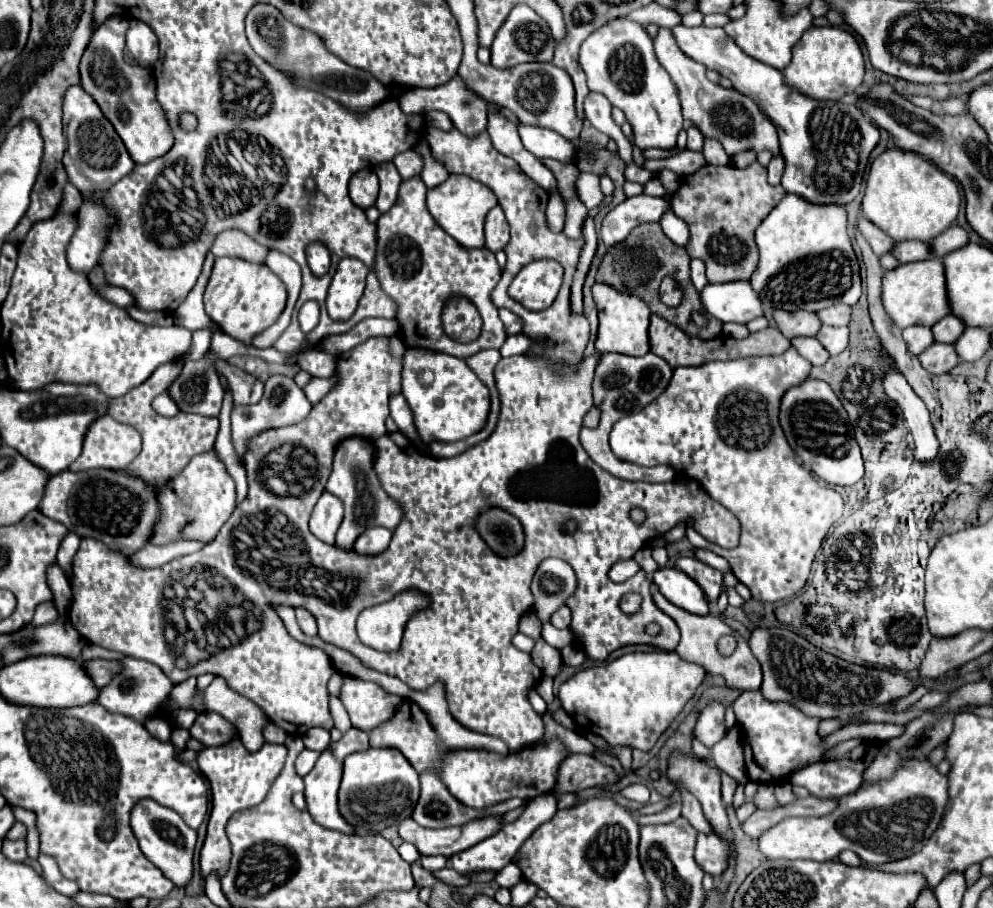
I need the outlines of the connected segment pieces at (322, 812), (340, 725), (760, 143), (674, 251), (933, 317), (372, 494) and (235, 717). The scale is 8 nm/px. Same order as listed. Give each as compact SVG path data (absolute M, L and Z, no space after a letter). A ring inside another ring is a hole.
M324 750L316 766L304 776L304 796L312 820L324 828L338 830L344 834L354 834L356 828L348 824L338 810L338 786L342 776L342 764Z
M331 696L329 700L329 706L334 727L340 730L342 733L348 731L352 727L352 724L350 722L348 713L338 697Z
M668 28L658 30L658 36L654 38L654 50L658 62L666 68L670 78L674 78L674 84L678 88L678 98L682 104L682 116L686 120L692 120L694 126L704 134L704 138L718 140L730 158L746 150L754 150L754 152L770 150L772 156L780 154L776 128L770 120L766 120L766 116L760 112L754 100L742 96L736 90L722 88L720 84L710 82L706 78L706 68L680 52Z
M656 222L636 226L632 230L632 234L624 242L612 246L604 254L604 258L602 258L600 266L598 266L596 282L614 286L614 290L618 290L622 294L638 296L640 300L644 300L648 304L652 314L662 316L666 322L682 328L688 336L698 336L698 338L706 340L706 338L716 338L720 334L720 330L722 330L722 322L716 320L714 316L706 316L706 312L702 310L698 290L690 282L690 258L688 258L686 250L682 246L676 246L672 240L668 240L668 236L662 232L660 224L656 224ZM664 278L676 280L676 284L682 288L682 302L676 308L666 306L660 300L658 288L660 288ZM692 312L700 312L706 318L708 324L706 326L696 326L694 320L692 320Z
M926 258L922 262L900 264L894 270L886 272L882 278L882 306L890 320L898 324L898 328L908 326L932 326L946 314L950 314L950 306L946 300L946 278L944 266L938 258Z
M350 436L342 440L342 444L338 444L334 452L334 464L326 490L338 496L346 506L344 522L336 534L336 544L342 548L352 548L354 540L370 526L386 526L388 530L396 530L396 526L400 524L402 508L398 500L390 500L390 496L386 496L386 490L380 486L380 480L374 470L374 454L374 444L360 436Z
M220 676L202 690L202 702L206 712L216 712L238 726L242 742L250 752L256 752L264 744L262 728L266 728L266 714L258 704L230 690Z

